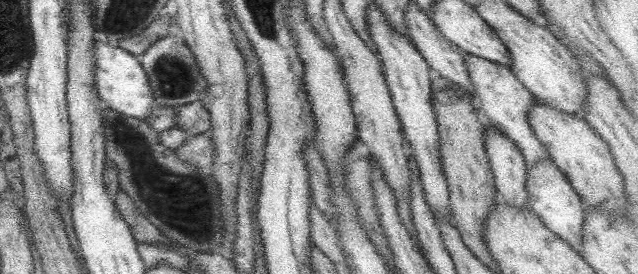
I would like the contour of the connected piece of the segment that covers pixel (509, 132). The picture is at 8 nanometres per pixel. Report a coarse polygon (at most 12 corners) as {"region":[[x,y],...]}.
{"region":[[462,54],[488,123],[525,167],[549,158],[528,122],[535,101],[507,67]]}

